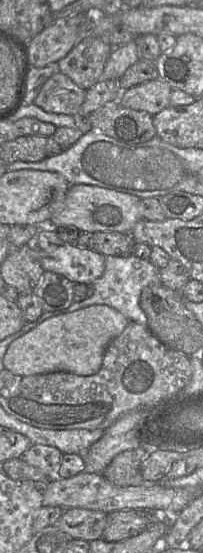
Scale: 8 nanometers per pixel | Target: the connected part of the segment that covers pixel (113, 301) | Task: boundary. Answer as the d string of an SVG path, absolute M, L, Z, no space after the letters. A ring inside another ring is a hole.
M131 254L128 256L105 256L104 273L93 282L94 293L80 301L74 301L68 308L57 311L44 311L36 320L38 324L44 320L73 312L90 305L107 305L123 313L130 321L148 326L148 320L145 312L140 306L140 295L142 290L150 284L160 283L160 269L154 265L150 259L141 259Z

